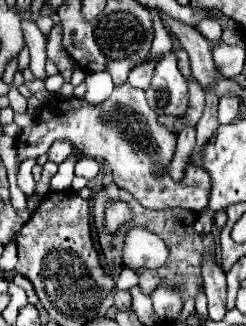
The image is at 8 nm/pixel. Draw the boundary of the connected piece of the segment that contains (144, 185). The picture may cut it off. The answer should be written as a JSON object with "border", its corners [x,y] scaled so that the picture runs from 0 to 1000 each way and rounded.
{"border":[[[524,252],[467,264],[443,307],[411,319],[362,319],[354,301],[232,301],[183,319],[150,356],[150,374],[118,393],[85,393],[69,411],[69,491],[85,497],[183,472],[224,429],[280,429],[297,460],[443,503],[467,564],[524,583],[589,638],[768,638],[809,650],[841,632],[850,534],[785,503],[760,503],[744,552],[695,546],[687,503],[711,479],[720,417],[703,417],[703,405],[646,374],[646,350],[606,331],[589,282],[541,270]]]}

